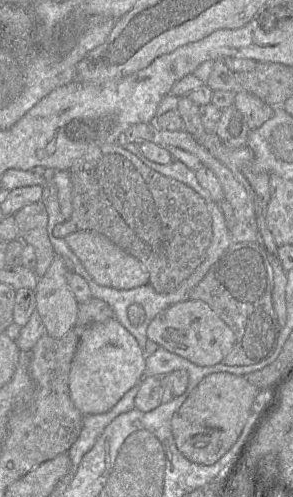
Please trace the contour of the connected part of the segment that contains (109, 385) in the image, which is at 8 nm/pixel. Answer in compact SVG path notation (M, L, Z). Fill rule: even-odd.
M115 318L95 323L84 330L74 355L69 392L83 415L100 414L113 408L146 372L146 357L136 338Z

